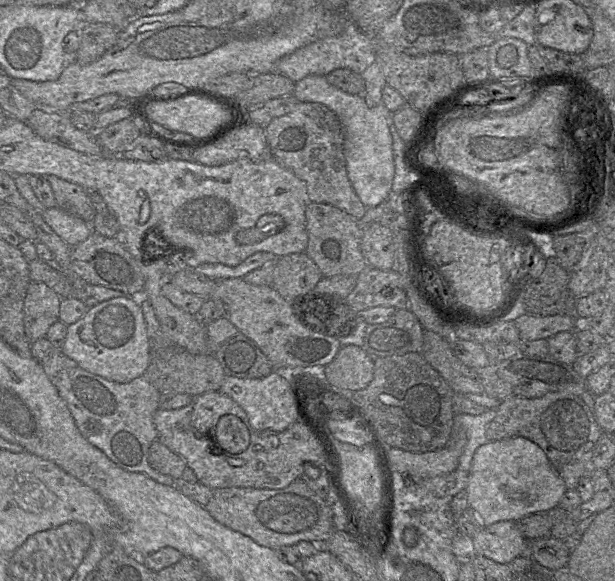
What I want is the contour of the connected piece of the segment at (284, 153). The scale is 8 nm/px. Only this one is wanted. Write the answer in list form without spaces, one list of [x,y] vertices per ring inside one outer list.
[[[298,102],[288,113],[263,126],[272,157],[306,183],[311,202],[333,205],[357,220],[367,208],[348,178],[344,155],[344,129],[338,116],[316,102]]]

